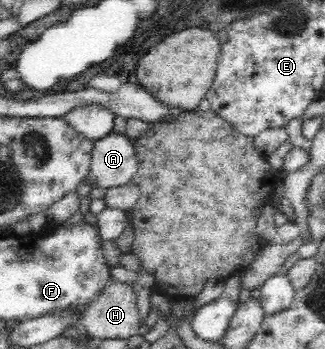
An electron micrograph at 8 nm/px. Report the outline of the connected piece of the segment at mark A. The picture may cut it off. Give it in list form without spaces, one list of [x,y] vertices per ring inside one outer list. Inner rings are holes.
[[[111,130],[103,138],[94,141],[94,149],[90,160],[89,181],[97,181],[98,187],[109,189],[130,183],[138,169],[138,158],[134,149],[134,141],[126,135],[126,131]]]

